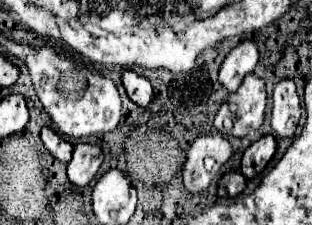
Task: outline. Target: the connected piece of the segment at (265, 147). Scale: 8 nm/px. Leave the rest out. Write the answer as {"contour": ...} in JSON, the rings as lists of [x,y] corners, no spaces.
{"contour":[[[264,135],[256,143],[252,143],[242,155],[242,173],[246,179],[254,179],[260,175],[272,157],[276,155],[276,139],[274,135]]]}

